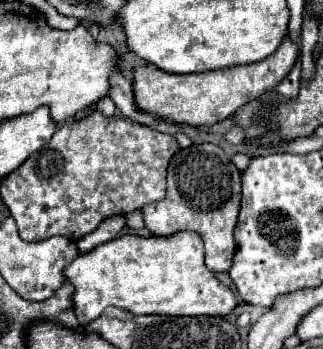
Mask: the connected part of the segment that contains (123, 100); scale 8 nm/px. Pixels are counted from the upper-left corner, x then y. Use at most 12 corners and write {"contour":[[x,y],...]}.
{"contour":[[110,75],[108,97],[120,113],[136,123],[156,125],[154,115],[134,105],[132,83]]}

